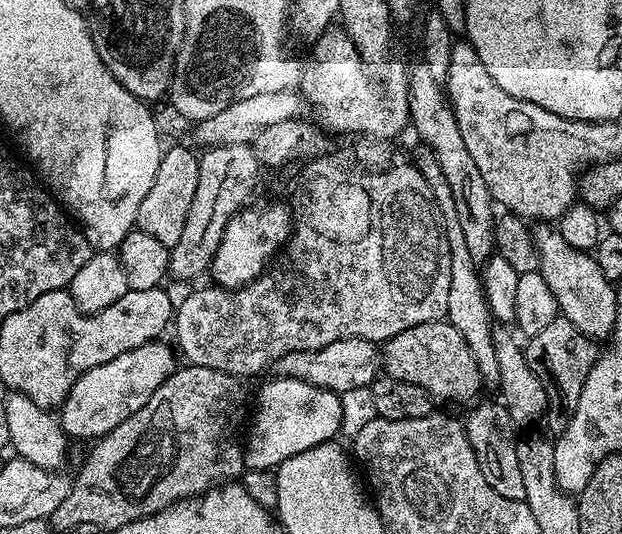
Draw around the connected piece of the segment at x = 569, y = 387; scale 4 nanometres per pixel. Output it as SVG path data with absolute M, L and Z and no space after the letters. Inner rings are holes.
M557 317L542 329L542 333L531 336L524 347L524 356L530 369L539 377L548 395L546 423L555 429L563 429L568 418L578 405L578 397L582 393L582 385L586 385L586 377L596 364L597 344L586 333L582 333L568 319Z

